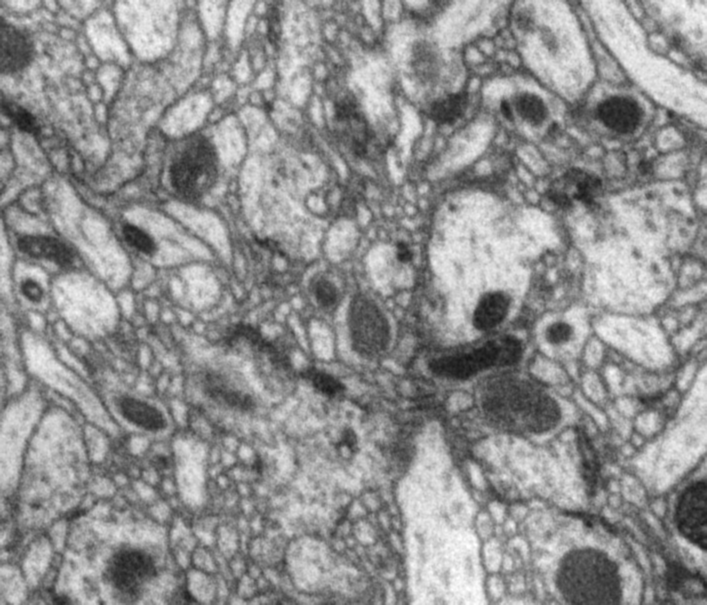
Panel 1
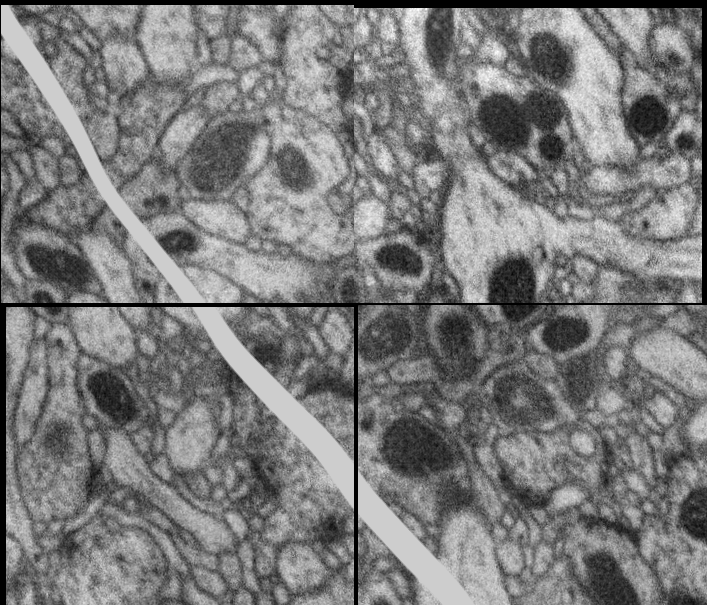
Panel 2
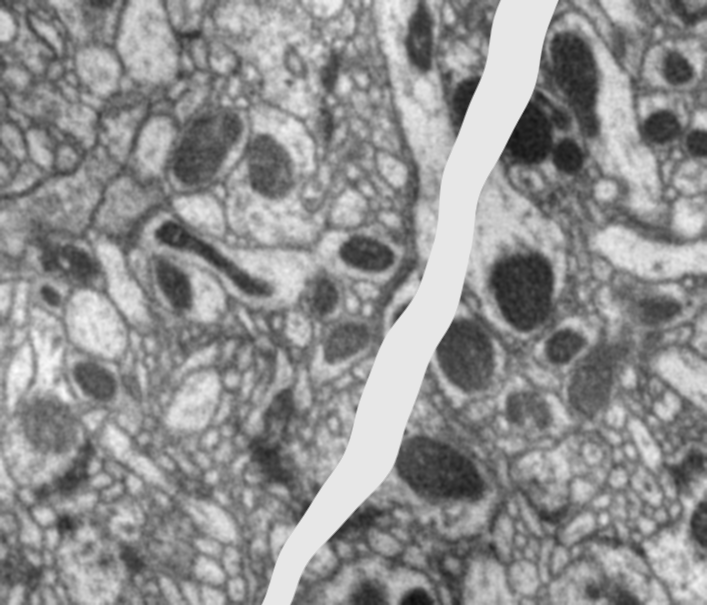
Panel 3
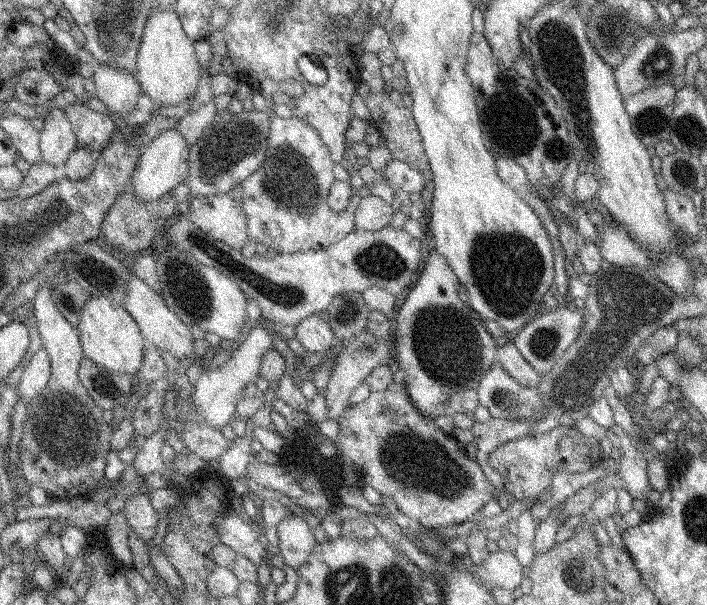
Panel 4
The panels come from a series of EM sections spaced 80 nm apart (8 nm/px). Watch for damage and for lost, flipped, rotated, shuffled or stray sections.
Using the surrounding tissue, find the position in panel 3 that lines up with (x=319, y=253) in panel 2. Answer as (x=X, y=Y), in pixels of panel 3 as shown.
(x=286, y=249)

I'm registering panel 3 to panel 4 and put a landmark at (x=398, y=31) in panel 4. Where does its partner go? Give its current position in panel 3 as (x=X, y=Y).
(x=377, y=21)

